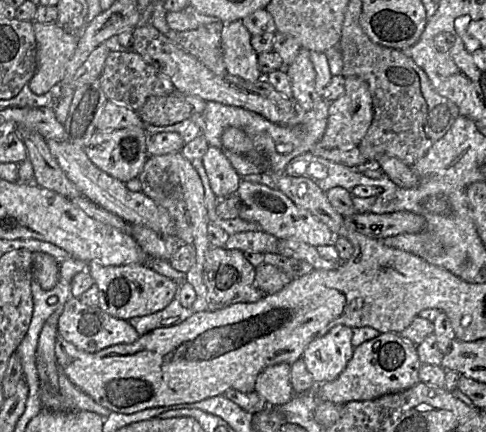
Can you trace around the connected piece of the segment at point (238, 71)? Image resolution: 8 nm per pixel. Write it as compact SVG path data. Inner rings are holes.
M240 21L224 23L221 35L223 61L228 73L241 77L247 81L255 82L262 78L258 67L258 53L251 45L252 34Z

